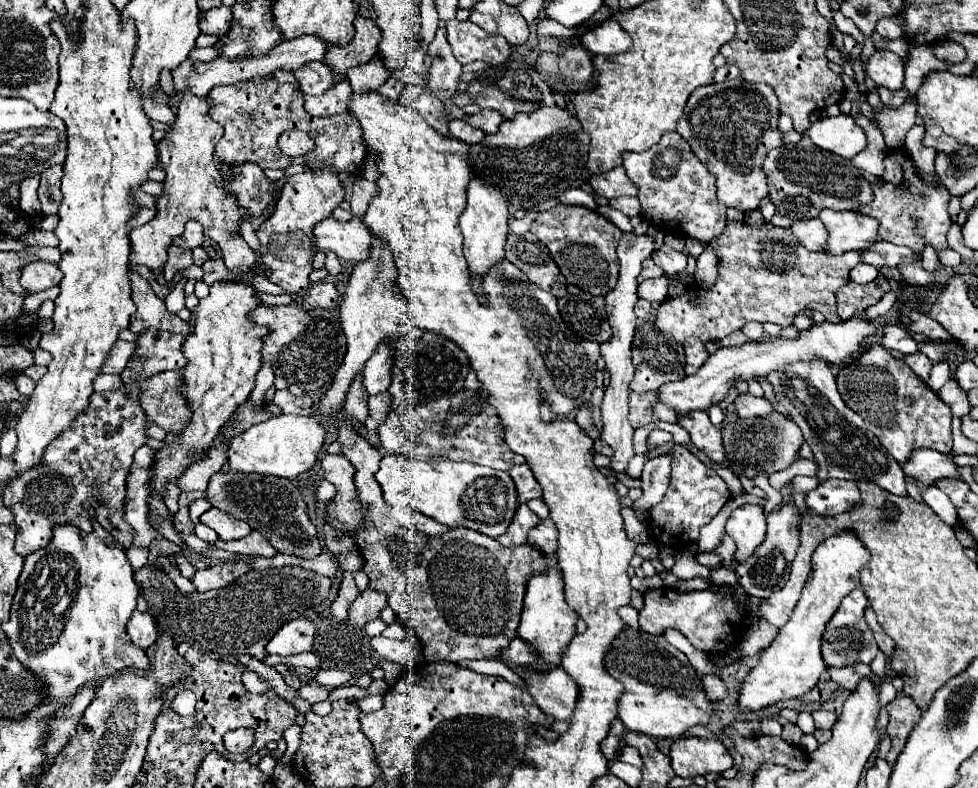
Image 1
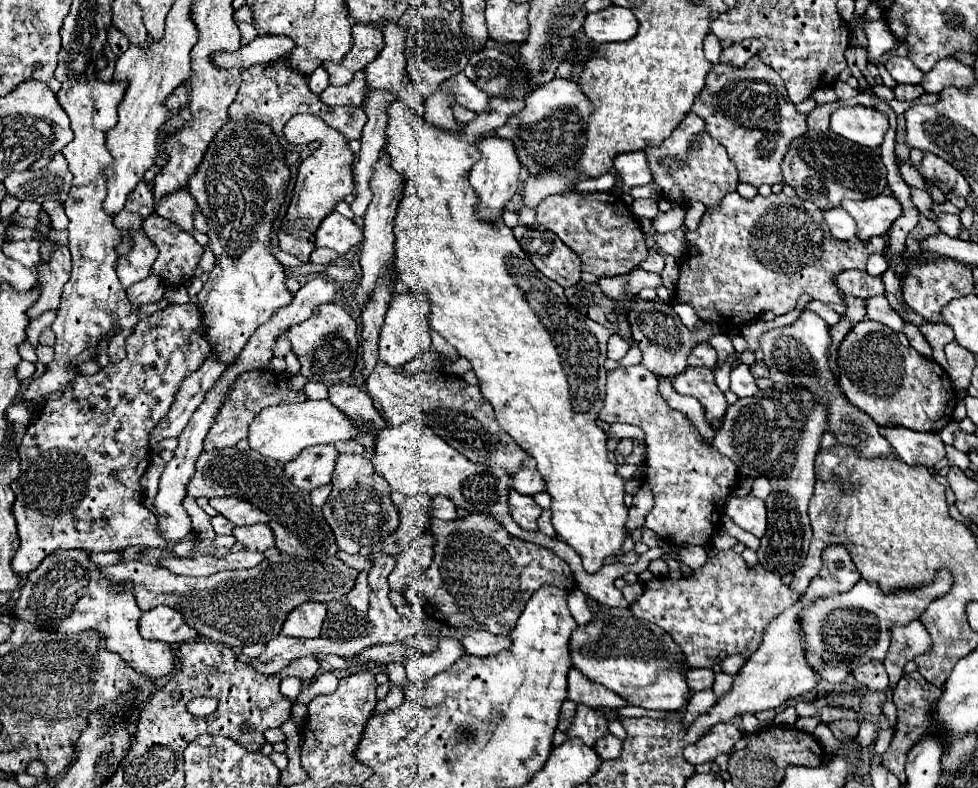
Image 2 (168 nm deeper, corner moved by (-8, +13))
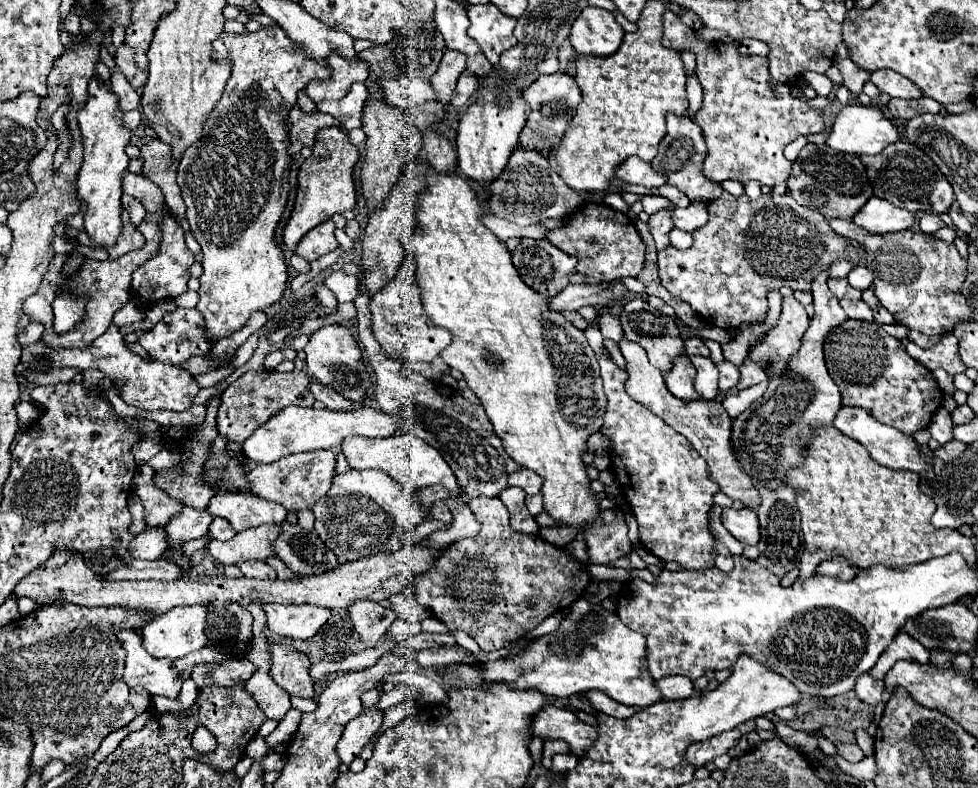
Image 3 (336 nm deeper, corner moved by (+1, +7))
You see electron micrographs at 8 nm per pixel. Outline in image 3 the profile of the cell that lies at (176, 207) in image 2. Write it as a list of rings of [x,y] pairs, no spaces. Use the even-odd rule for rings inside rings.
[[[125,172],[123,192],[129,194],[129,196],[133,196],[133,198],[137,198],[145,206],[145,210],[149,214],[167,210],[165,196],[163,196],[161,188],[155,182],[151,182],[149,178],[145,178],[145,176],[137,176],[137,174]]]

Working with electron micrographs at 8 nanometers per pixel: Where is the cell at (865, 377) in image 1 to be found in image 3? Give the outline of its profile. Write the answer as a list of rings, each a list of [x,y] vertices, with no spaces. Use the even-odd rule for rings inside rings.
[[[847,320],[833,328],[825,340],[825,362],[841,390],[843,406],[863,408],[879,422],[907,436],[925,430],[943,402],[943,392],[931,370],[915,362],[901,348],[901,342],[891,338],[877,322]]]

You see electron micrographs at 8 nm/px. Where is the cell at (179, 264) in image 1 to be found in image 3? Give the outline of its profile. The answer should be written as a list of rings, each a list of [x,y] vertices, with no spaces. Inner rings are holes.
[[[167,216],[165,220],[161,220],[161,242],[159,242],[157,254],[133,272],[133,282],[131,282],[133,292],[147,304],[159,302],[165,298],[177,298],[179,294],[187,292],[189,268],[193,262],[195,262],[195,256],[185,246],[185,238],[179,222],[173,216]]]

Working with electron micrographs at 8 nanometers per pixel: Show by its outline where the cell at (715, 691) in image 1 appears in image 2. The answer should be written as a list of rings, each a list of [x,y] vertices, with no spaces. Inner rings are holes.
[[[696,668],[696,670],[688,670],[686,674],[686,684],[692,692],[700,692],[706,688],[712,688],[714,684],[714,672],[710,668]]]

